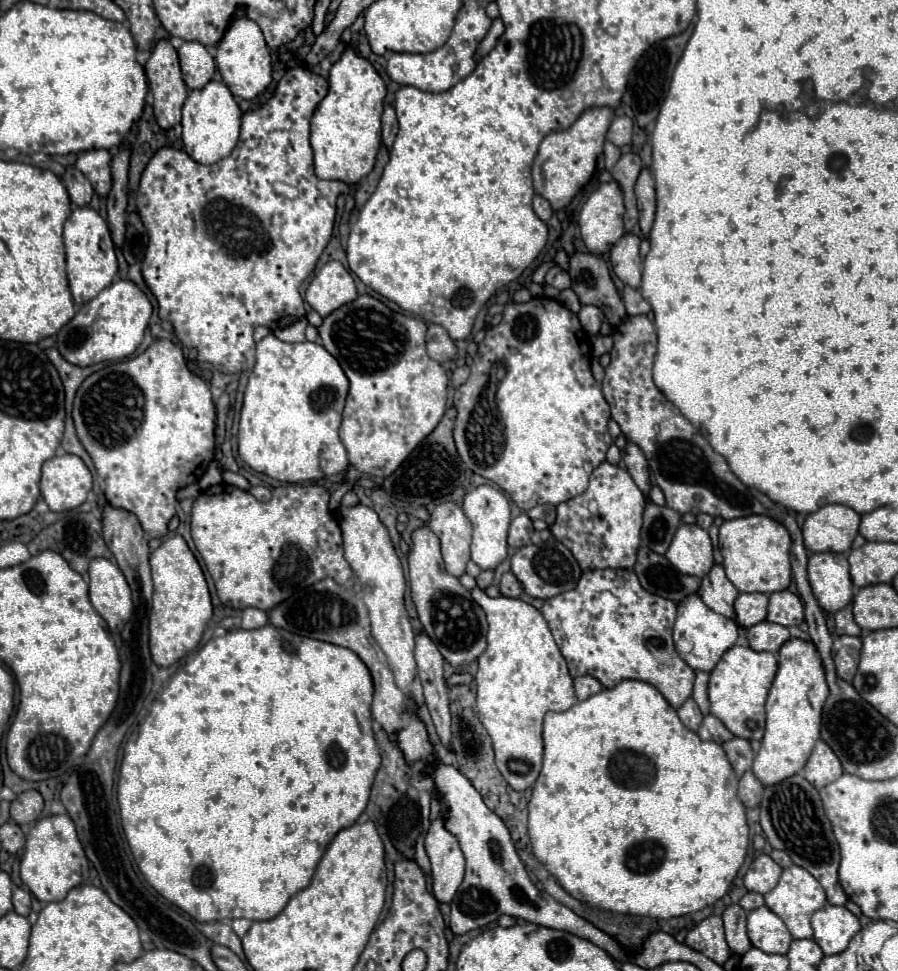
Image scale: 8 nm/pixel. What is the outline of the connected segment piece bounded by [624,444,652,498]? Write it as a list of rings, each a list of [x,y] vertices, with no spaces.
[[[628,444],[624,450],[624,462],[626,462],[628,472],[632,474],[632,480],[642,490],[642,494],[648,498],[652,484],[650,484],[650,472],[648,472],[648,462],[644,458],[644,452],[636,444]]]

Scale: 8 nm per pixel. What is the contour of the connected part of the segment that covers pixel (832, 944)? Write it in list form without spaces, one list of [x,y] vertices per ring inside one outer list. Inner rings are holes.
[[[826,904],[812,916],[814,940],[824,954],[840,954],[846,950],[850,938],[860,930],[858,918],[846,906]]]

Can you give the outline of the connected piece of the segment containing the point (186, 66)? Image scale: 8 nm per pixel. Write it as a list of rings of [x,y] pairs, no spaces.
[[[184,42],[178,50],[178,56],[184,82],[190,90],[204,88],[212,80],[216,64],[206,46],[200,42]]]

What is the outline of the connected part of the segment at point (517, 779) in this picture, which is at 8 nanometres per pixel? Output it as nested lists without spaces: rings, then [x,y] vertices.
[[[474,588],[472,598],[484,608],[486,618],[488,618],[488,648],[486,652],[478,658],[478,674],[476,674],[476,688],[478,688],[478,714],[480,722],[488,730],[492,738],[492,746],[496,752],[496,766],[502,772],[504,780],[514,788],[514,790],[526,790],[534,788],[534,782],[540,776],[542,770],[542,720],[544,714],[554,710],[562,712],[568,710],[572,704],[578,704],[576,688],[574,688],[574,678],[568,672],[568,666],[564,662],[564,656],[560,654],[550,628],[542,616],[540,610],[530,606],[528,602],[520,598],[508,598],[508,596],[498,596],[490,598],[486,596],[484,590]]]

